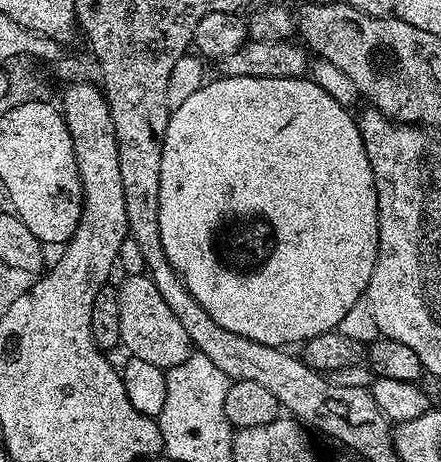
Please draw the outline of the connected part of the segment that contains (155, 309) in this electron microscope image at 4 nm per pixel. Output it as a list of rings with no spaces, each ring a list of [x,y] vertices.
[[[145,274],[130,276],[122,281],[117,297],[121,344],[126,353],[162,370],[179,366],[179,362],[186,360],[191,351],[187,330],[183,330],[179,318],[171,314],[171,306],[167,306],[159,290],[155,290],[155,282],[151,282]]]

